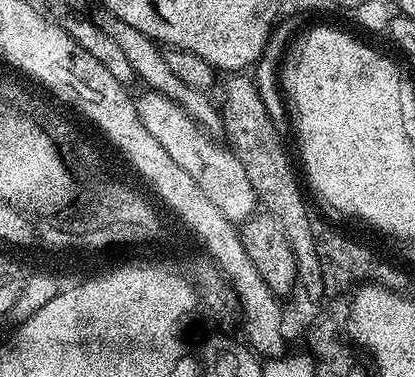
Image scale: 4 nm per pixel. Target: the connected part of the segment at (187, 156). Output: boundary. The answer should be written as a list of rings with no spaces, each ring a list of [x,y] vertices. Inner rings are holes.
[[[143,91],[143,94],[138,94],[135,106],[149,135],[153,135],[153,139],[157,139],[157,143],[161,143],[165,151],[169,151],[177,167],[193,175],[201,191],[205,191],[209,203],[213,203],[213,207],[217,207],[217,211],[221,211],[225,219],[242,223],[257,212],[253,184],[242,167],[241,159],[226,144],[218,145],[214,141],[216,138],[191,118],[178,102],[161,93]]]

